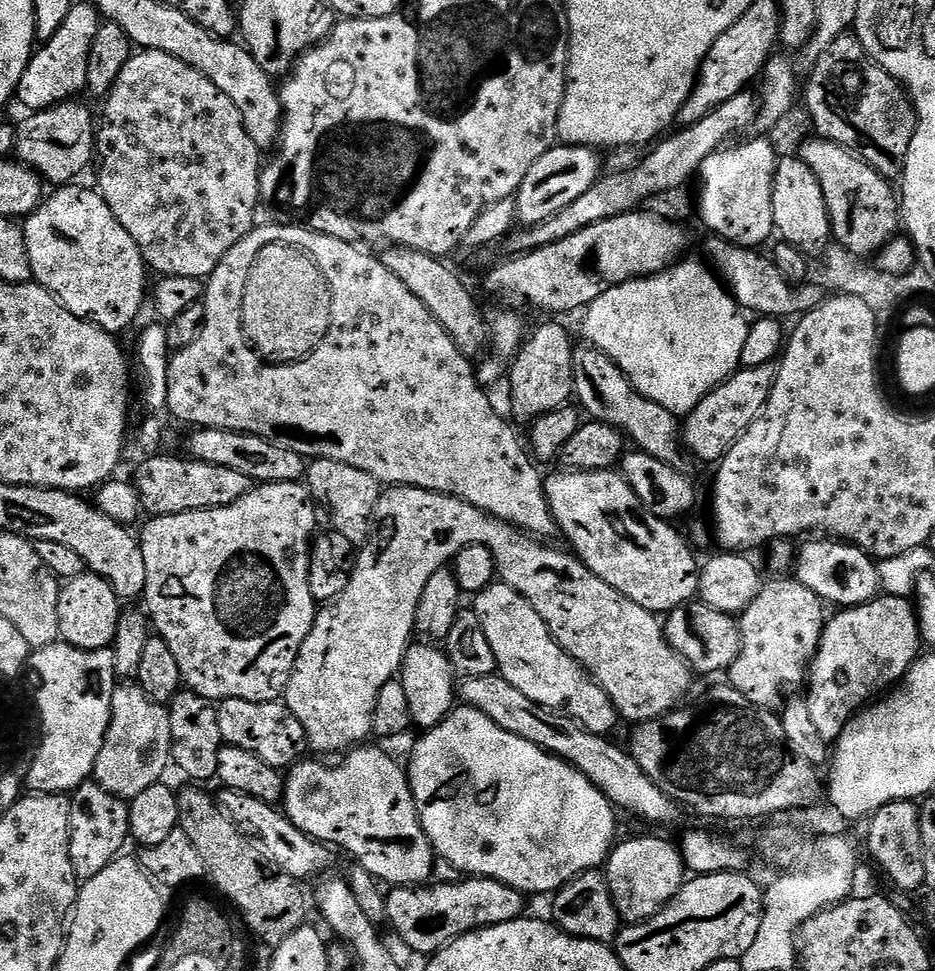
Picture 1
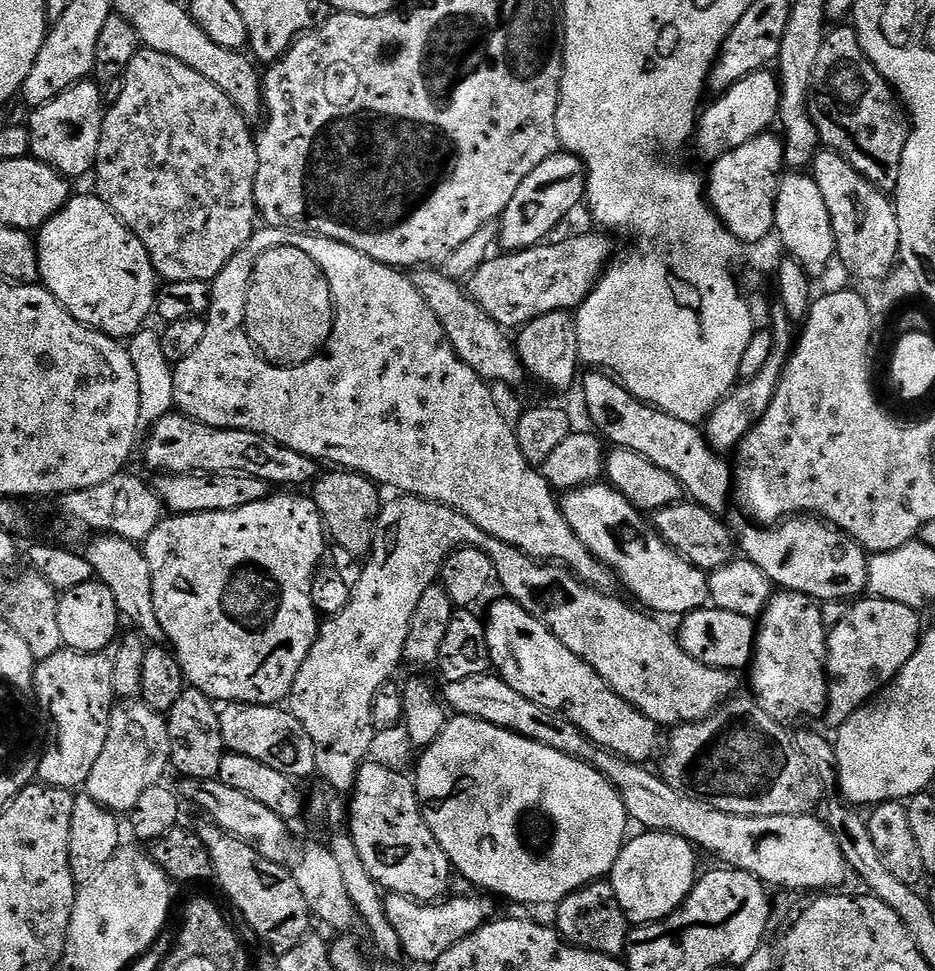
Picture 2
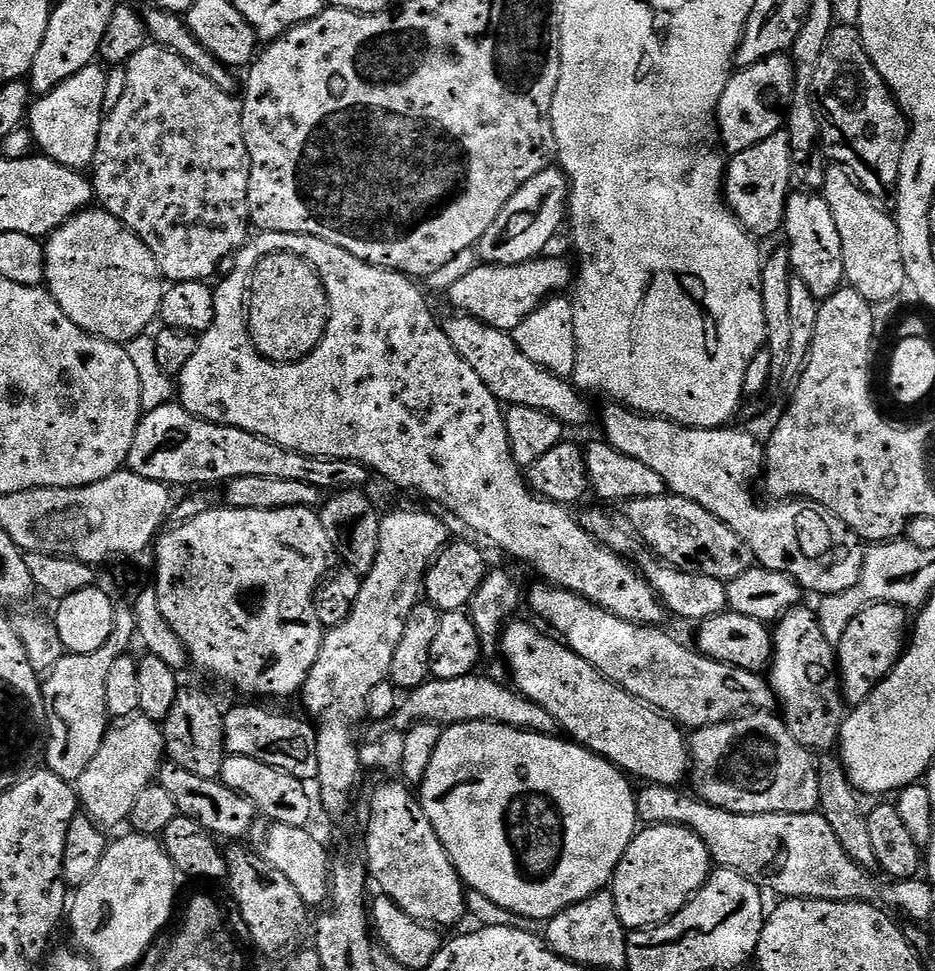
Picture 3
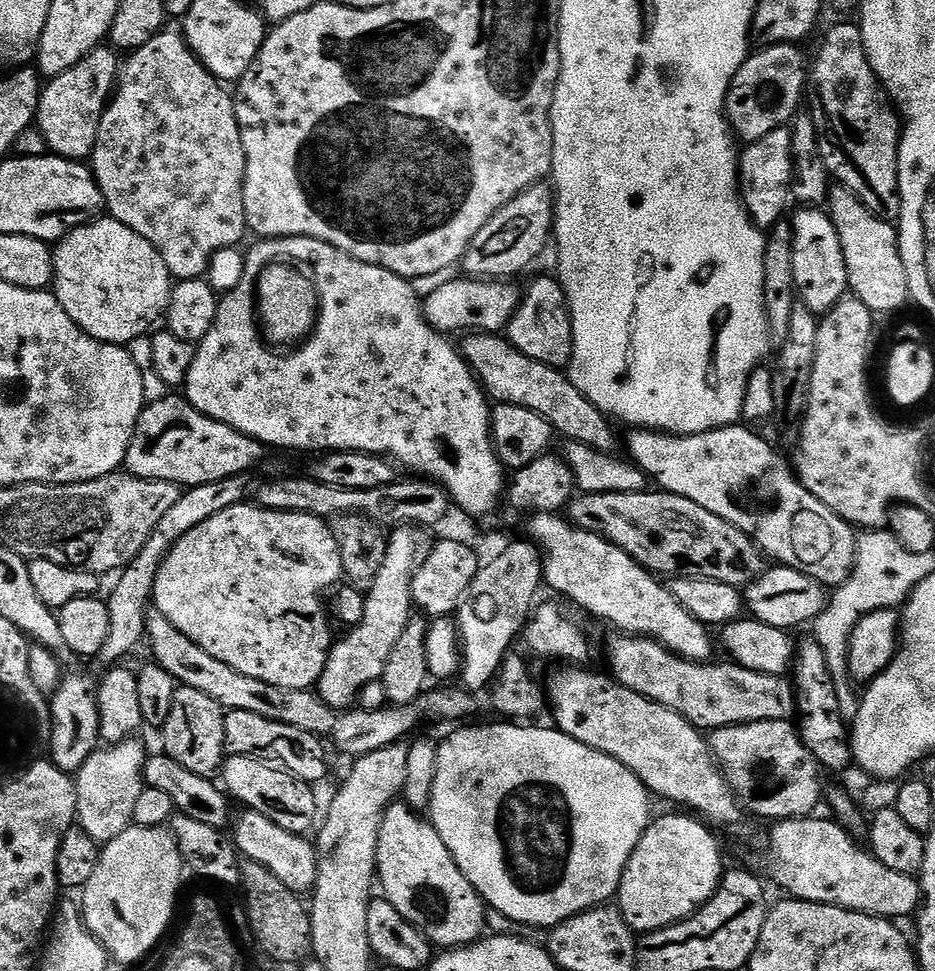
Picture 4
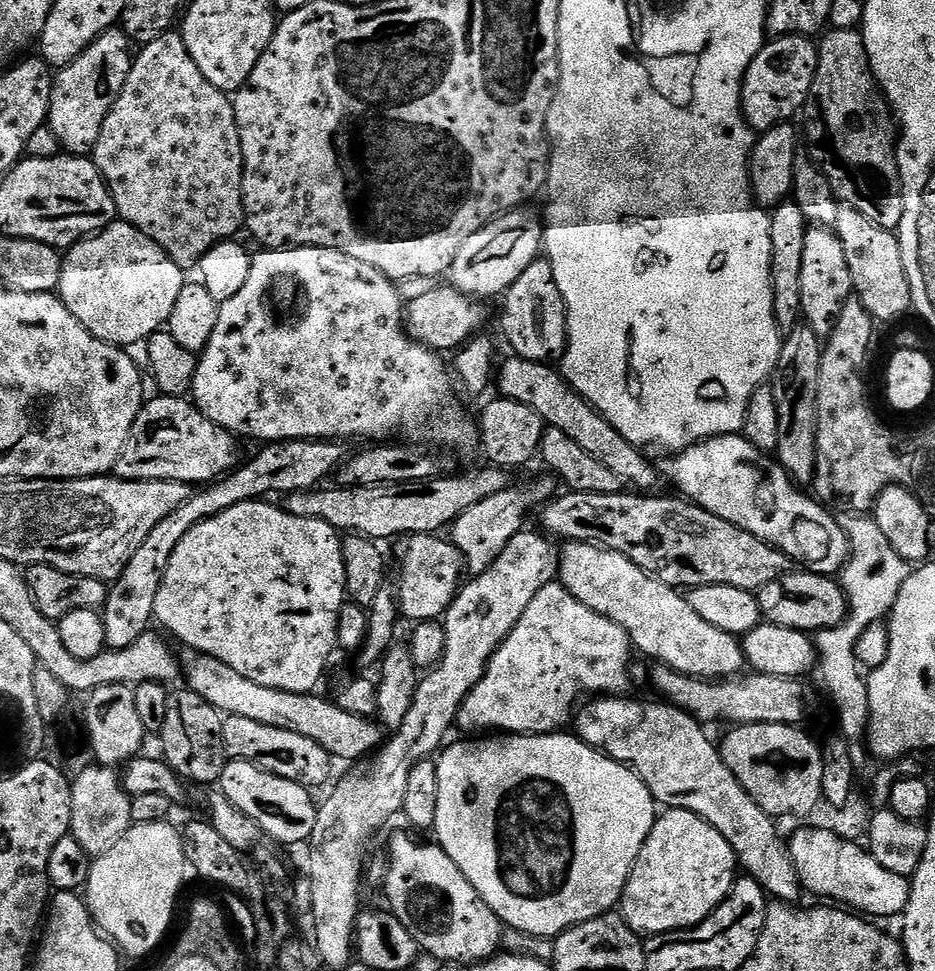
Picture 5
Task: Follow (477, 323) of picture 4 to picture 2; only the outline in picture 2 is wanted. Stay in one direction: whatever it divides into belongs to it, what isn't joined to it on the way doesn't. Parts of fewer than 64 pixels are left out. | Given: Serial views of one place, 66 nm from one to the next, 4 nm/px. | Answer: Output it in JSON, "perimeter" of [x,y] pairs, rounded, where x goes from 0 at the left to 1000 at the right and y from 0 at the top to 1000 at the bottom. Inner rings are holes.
{"perimeter":[[[636,238],[607,243],[596,251],[583,249],[556,260],[540,258],[535,262],[539,264],[510,274],[498,300],[540,340],[555,340],[580,323],[615,319],[635,299],[657,264],[656,244]]]}

